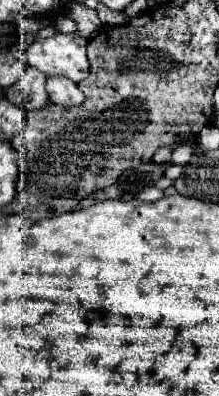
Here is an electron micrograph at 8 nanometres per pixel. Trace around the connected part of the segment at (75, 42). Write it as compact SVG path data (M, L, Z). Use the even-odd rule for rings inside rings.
M56 34L52 38L38 38L26 50L26 62L46 76L66 76L80 82L88 76L88 40L80 34Z

